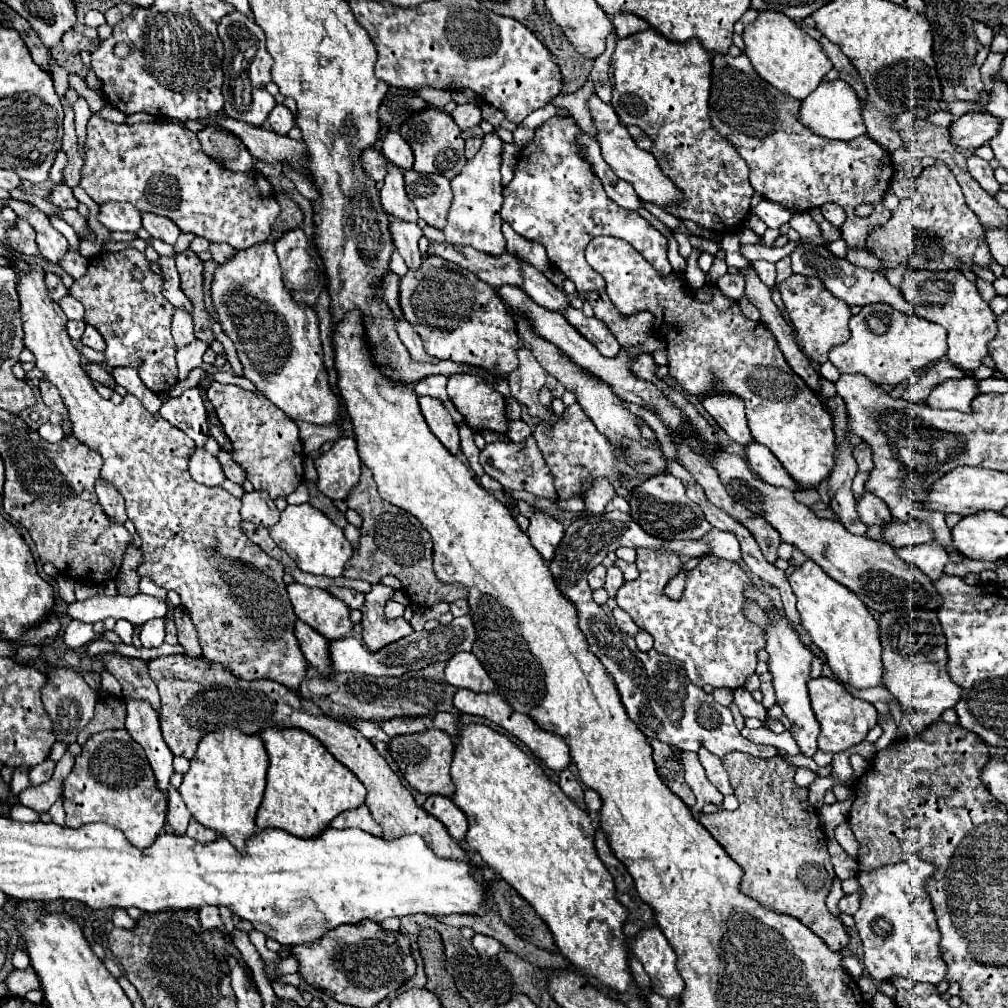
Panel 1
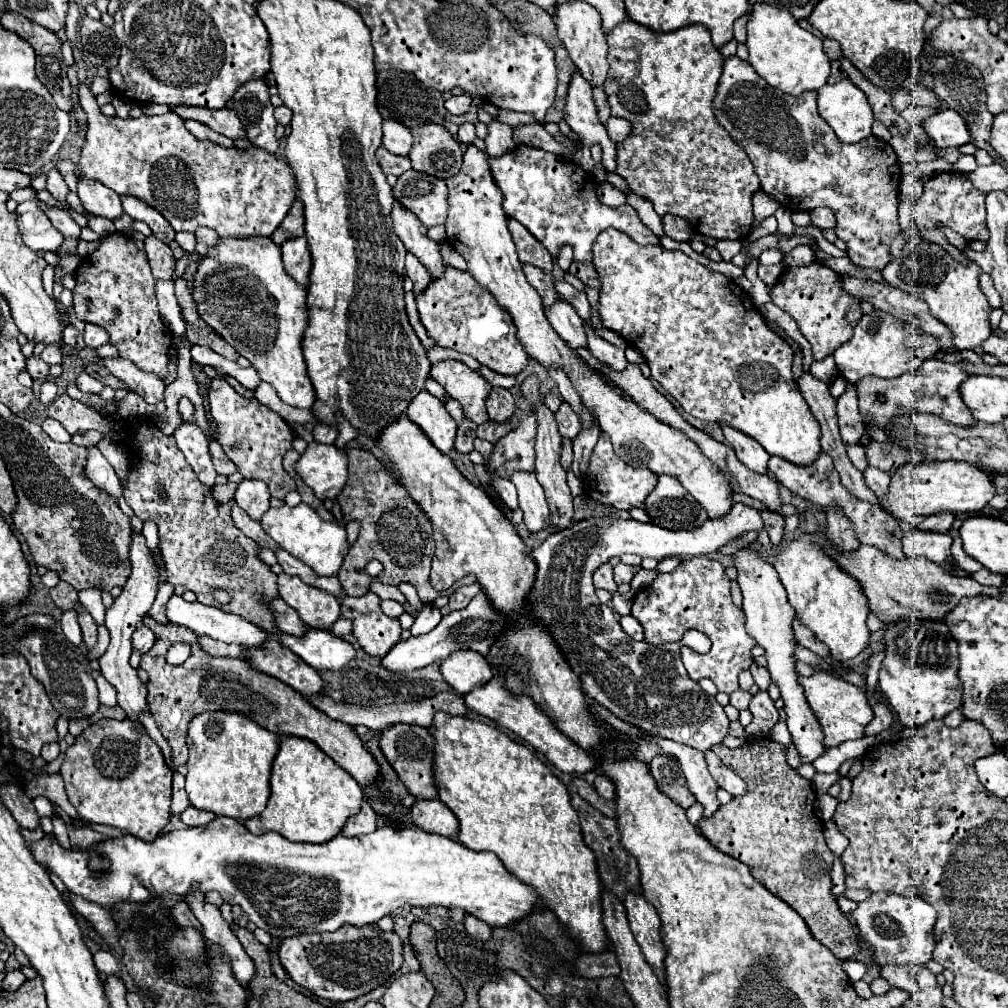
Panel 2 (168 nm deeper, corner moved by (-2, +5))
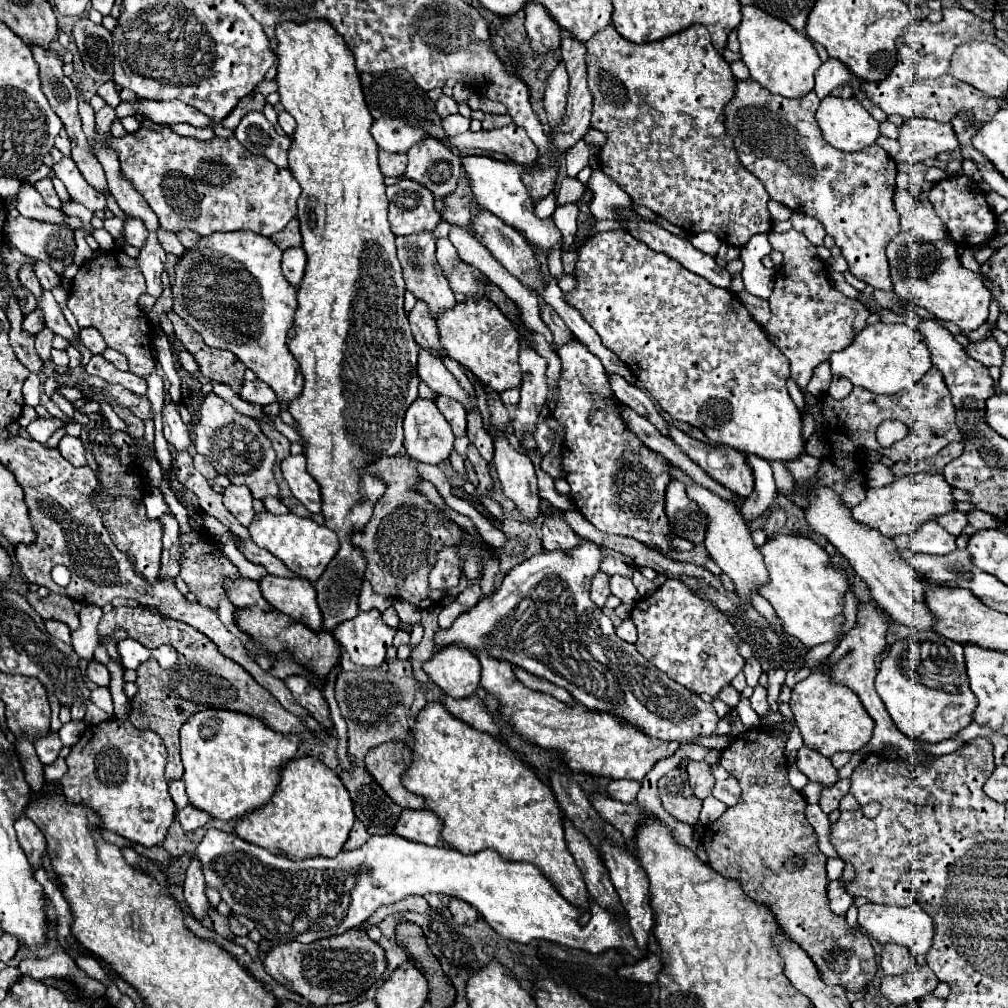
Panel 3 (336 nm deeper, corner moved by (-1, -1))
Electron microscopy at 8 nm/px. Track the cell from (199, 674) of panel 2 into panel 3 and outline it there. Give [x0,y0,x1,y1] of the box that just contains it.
[97,606,313,780]

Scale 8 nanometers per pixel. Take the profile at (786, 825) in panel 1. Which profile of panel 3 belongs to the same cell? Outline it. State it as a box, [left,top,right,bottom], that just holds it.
[701,726,877,992]

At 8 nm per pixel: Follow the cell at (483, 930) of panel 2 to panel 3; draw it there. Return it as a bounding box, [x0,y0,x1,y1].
[449,898,479,924]

